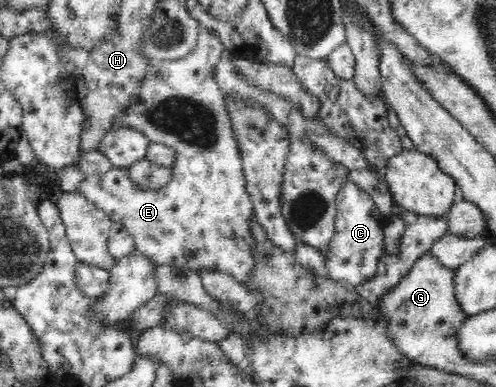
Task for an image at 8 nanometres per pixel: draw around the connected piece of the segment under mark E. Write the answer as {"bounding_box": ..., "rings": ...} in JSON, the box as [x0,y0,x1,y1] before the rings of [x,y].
{"bounding_box":[79,29,257,285],"rings":[[[203,29],[198,35],[197,45],[189,55],[175,61],[151,61],[139,95],[135,95],[133,104],[117,121],[117,127],[138,130],[152,143],[175,150],[175,165],[170,169],[172,178],[167,185],[145,191],[131,181],[128,168],[112,167],[105,175],[84,175],[79,191],[102,209],[112,223],[123,225],[134,237],[136,251],[148,257],[154,265],[169,264],[196,272],[203,268],[225,272],[246,285],[246,279],[252,276],[255,265],[252,249],[257,241],[251,233],[253,202],[246,188],[242,154],[233,132],[226,97],[219,91],[215,78],[215,63],[221,59],[223,51],[220,37],[210,29]]]}

